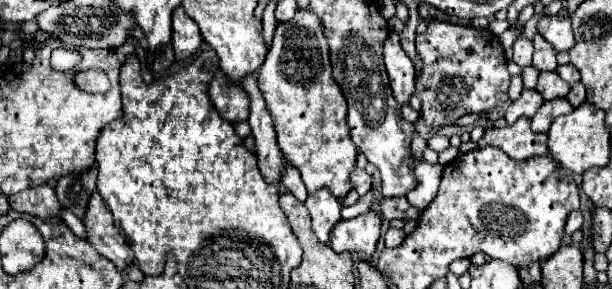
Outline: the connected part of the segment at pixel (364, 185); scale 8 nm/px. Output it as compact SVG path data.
M354 168L350 178L352 178L352 184L354 184L354 190L360 196L364 196L372 188L372 176L366 170L362 170L362 168Z

